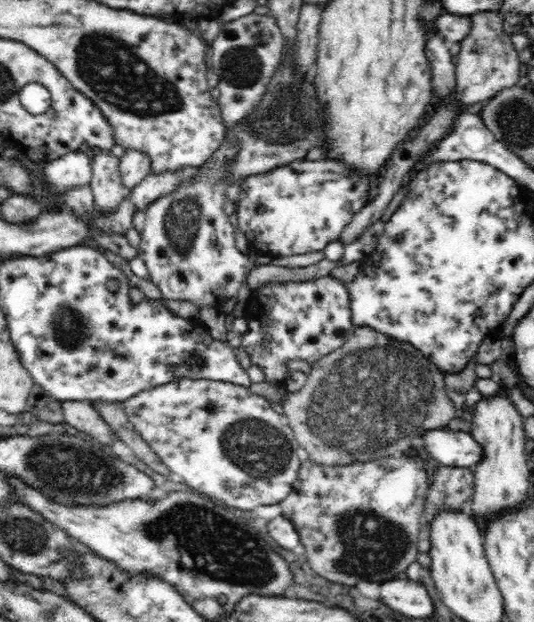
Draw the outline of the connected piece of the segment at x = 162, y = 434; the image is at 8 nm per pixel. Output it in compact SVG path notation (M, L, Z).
M179 379L175 382L164 383L151 389L139 392L133 395L123 403L123 408L127 414L128 420L133 424L135 431L142 435L142 438L149 444L162 463L171 470L173 477L186 484L192 491L199 491L201 495L215 497L223 503L227 503L229 507L237 507L243 511L253 511L258 505L275 505L280 503L291 493L291 489L295 484L295 479L299 475L299 442L293 436L293 430L288 424L286 416L277 413L271 408L269 400L264 397L255 395L248 387L235 385L234 383L212 382L210 379Z

